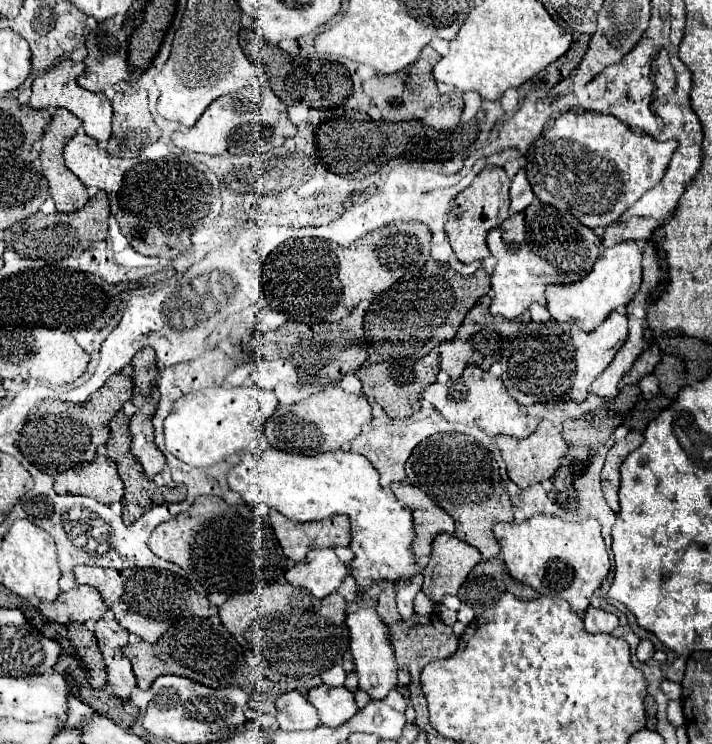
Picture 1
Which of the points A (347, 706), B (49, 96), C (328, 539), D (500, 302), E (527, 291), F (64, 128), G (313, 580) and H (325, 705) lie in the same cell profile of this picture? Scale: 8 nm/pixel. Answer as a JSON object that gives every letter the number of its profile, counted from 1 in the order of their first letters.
{"A":1,"B":2,"C":3,"D":4,"E":4,"F":5,"G":6,"H":1}

